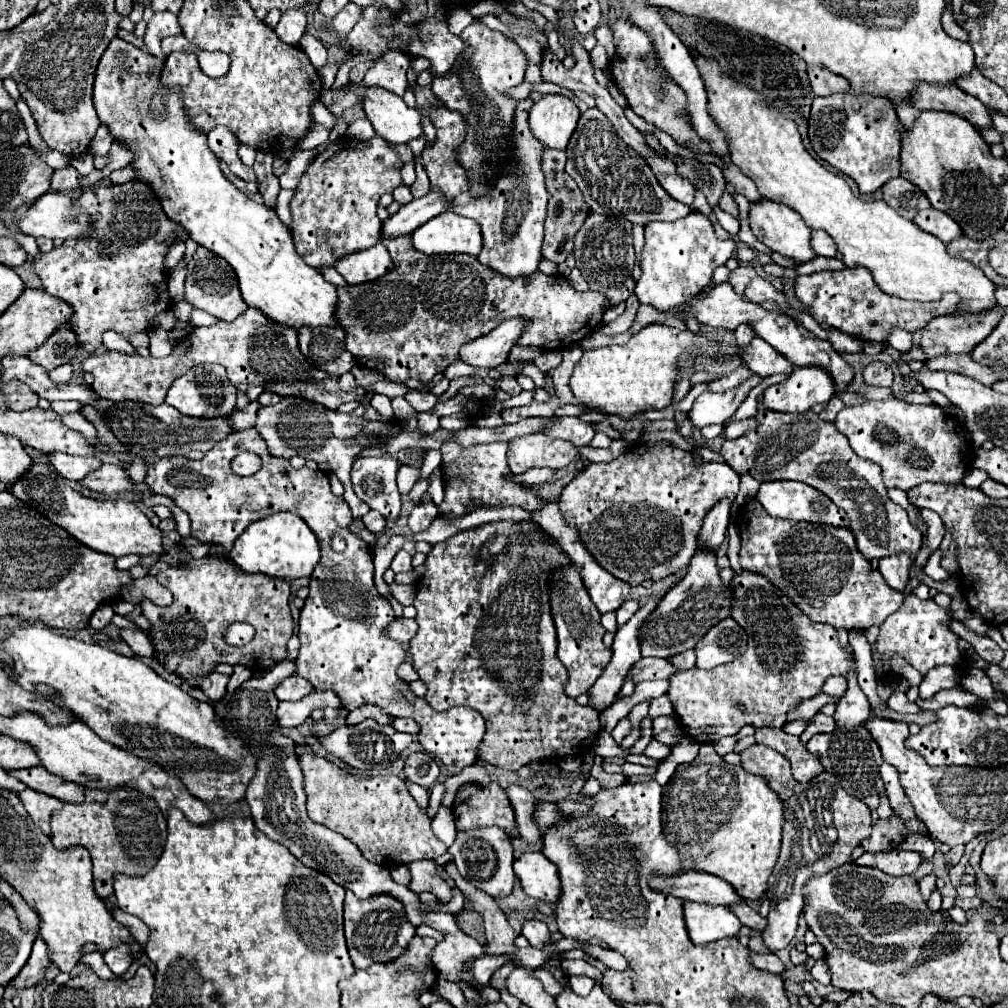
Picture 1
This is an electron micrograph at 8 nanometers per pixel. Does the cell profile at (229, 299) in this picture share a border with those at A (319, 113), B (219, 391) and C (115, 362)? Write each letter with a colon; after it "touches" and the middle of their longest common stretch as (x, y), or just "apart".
A: apart
B: apart
C: touches (235, 318)

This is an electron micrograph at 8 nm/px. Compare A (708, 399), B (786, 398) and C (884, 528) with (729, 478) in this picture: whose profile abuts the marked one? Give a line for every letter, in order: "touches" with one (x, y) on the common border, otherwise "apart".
A: apart
B: apart
C: touches (732, 468)

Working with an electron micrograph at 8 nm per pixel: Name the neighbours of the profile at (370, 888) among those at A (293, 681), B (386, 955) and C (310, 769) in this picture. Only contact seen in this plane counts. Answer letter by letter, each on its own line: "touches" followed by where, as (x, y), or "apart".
A: touches (278, 684)
B: touches (388, 896)
C: touches (332, 828)

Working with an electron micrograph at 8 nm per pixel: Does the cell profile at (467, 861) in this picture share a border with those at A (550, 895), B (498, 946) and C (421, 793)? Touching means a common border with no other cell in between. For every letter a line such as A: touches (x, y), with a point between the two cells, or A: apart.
A: touches (513, 868)
B: touches (472, 884)
C: apart

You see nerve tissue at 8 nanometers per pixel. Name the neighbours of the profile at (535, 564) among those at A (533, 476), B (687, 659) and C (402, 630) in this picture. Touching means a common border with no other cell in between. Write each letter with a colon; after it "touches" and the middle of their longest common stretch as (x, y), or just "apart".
A: apart
B: apart
C: touches (417, 629)

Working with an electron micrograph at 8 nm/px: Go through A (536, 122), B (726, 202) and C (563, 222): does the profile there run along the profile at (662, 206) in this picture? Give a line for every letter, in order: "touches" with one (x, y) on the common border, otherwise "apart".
A: touches (574, 130)
B: apart
C: touches (575, 181)

